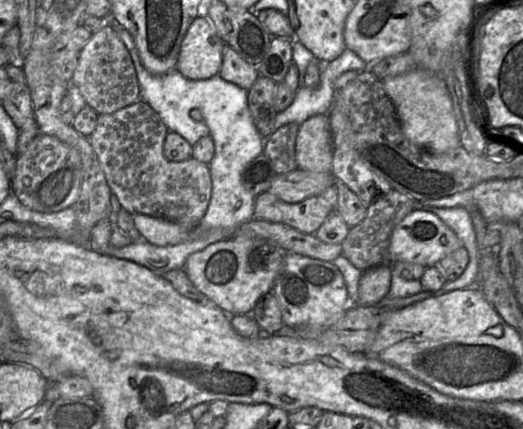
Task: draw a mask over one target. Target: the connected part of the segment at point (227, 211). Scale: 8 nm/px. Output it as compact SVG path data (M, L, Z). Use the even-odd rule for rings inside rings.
M118 26L117 34L121 41L129 50L138 78L140 88L140 98L148 103L159 115L166 128L179 134L192 146L204 137L210 136L214 140L215 154L212 161L209 163L212 193L207 211L202 218L199 226L202 229L221 229L227 231L235 231L242 224L254 218L255 199L254 196L242 182L242 172L246 165L263 153L265 139L259 133L254 119L248 107L247 91L233 83L225 81L218 74L212 78L205 80L190 80L184 77L176 69L162 75L150 73L141 63L138 50L132 35L122 26ZM198 108L204 116L204 122L194 121L190 117L190 110Z

